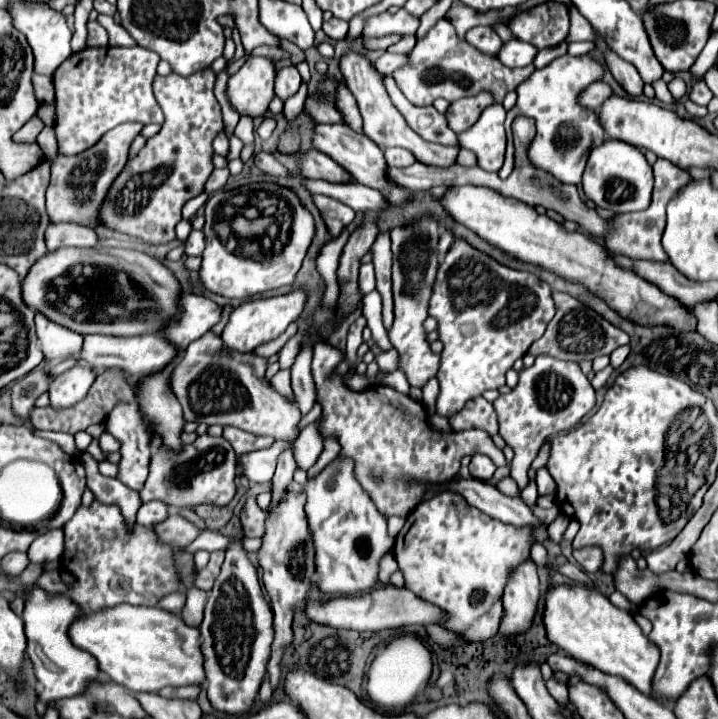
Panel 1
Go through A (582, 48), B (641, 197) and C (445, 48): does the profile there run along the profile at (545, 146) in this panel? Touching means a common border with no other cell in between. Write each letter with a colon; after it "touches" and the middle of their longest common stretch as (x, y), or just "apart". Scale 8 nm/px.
A: touches (578, 55)
B: touches (587, 157)
C: touches (524, 79)

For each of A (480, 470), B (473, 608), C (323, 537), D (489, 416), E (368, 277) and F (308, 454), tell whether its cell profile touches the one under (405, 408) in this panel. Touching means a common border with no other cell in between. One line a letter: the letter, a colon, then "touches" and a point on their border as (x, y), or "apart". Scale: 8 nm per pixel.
A: touches (486, 455)
B: touches (414, 508)
C: touches (363, 487)
D: touches (474, 428)
E: apart
F: touches (319, 431)

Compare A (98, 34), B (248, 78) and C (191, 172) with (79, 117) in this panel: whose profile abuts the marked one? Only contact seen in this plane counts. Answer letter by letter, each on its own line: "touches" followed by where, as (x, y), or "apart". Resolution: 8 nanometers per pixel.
A: touches (97, 47)
B: apart
C: touches (156, 99)

